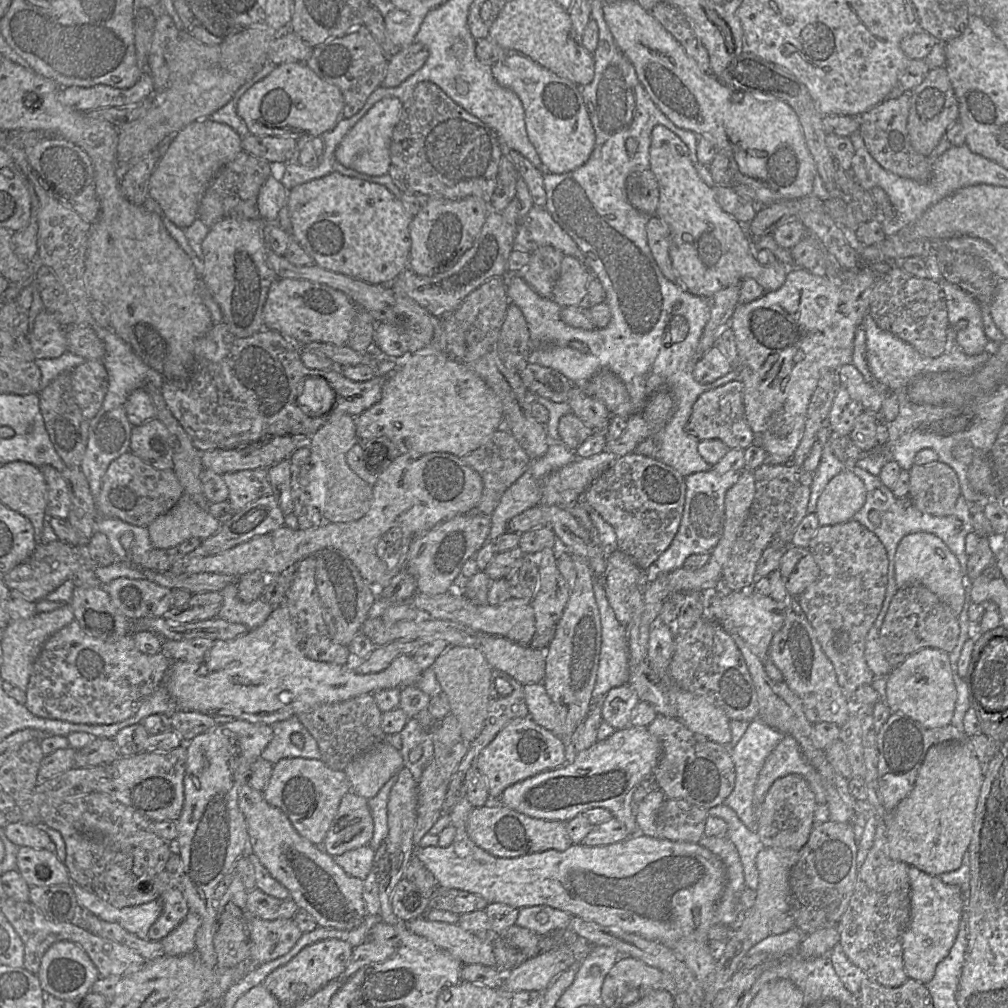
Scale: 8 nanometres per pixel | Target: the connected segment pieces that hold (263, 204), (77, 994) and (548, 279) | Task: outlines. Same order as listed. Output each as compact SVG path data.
M273 176L261 186L258 195L260 217L267 223L278 223L278 213L286 205L289 190Z
M66 940L55 942L48 948L42 957L37 977L46 995L73 1002L85 997L100 978L88 954L78 944Z
M542 246L530 253L529 263L521 276L538 295L550 298L564 256L561 251L552 246Z

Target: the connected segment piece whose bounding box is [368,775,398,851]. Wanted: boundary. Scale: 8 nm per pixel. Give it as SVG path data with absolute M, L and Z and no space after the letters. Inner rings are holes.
M393 775L379 790L368 800L368 806L374 822L373 837L369 845L377 850L388 835L387 805L390 791L397 782L398 776Z

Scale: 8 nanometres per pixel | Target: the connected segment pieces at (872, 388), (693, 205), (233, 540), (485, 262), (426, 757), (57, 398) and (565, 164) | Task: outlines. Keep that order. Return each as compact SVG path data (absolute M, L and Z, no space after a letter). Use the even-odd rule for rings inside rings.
M852 362L841 366L838 374L841 386L847 390L853 400L863 406L864 410L874 414L880 411L888 392L887 389L881 385L866 382Z
M657 125L653 128L651 133L651 146L650 146L650 169L654 173L658 185L659 185L659 202L655 215L664 221L670 229L670 247L669 247L669 255L672 261L672 267L678 277L678 282L683 285L683 287L690 293L696 296L701 296L704 298L708 298L715 294L716 292L734 285L739 284L745 278L753 278L760 286L763 287L765 292L771 292L779 289L785 281L786 274L788 272L788 268L783 263L776 261L773 265L763 266L761 265L755 258L755 251L751 246L751 242L746 235L744 229L742 228L742 224L747 223L739 223L736 219L726 213L720 205L717 203L714 196L714 188L709 187L699 176L697 170L695 169L691 159L690 159L690 151L686 144L671 130L662 125Z
M273 495L260 497L235 512L229 520L220 523L220 528L214 535L201 541L202 557L222 553L255 536L274 531L283 525L284 514L275 497Z
M490 210L479 236L449 270L434 276L420 276L412 269L405 269L389 284L400 296L406 296L428 310L432 315L443 318L453 314L464 298L491 278L501 278L507 271L508 259L514 248L516 224L506 221L501 212Z
M409 718L400 735L402 740L400 751L404 766L411 772L414 780L418 783L424 769L434 760L434 746L430 730L424 729L416 718ZM418 745L423 747L423 754L417 762L411 762L409 753Z
M63 372L58 375L46 388L38 393L38 396L45 428L57 454L65 466L79 467L87 446L89 420L82 415L75 401L70 372Z
M510 53L504 60L494 63L491 70L501 86L511 89L520 98L525 111L528 138L535 147L547 172L564 174L579 168L588 161L593 152L596 137L581 94L582 87L556 75L520 53Z

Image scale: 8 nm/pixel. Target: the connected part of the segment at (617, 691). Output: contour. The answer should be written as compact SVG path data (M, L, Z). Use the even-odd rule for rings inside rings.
M627 684L611 688L604 696L602 720L615 730L628 726L631 711L638 701L636 692Z

